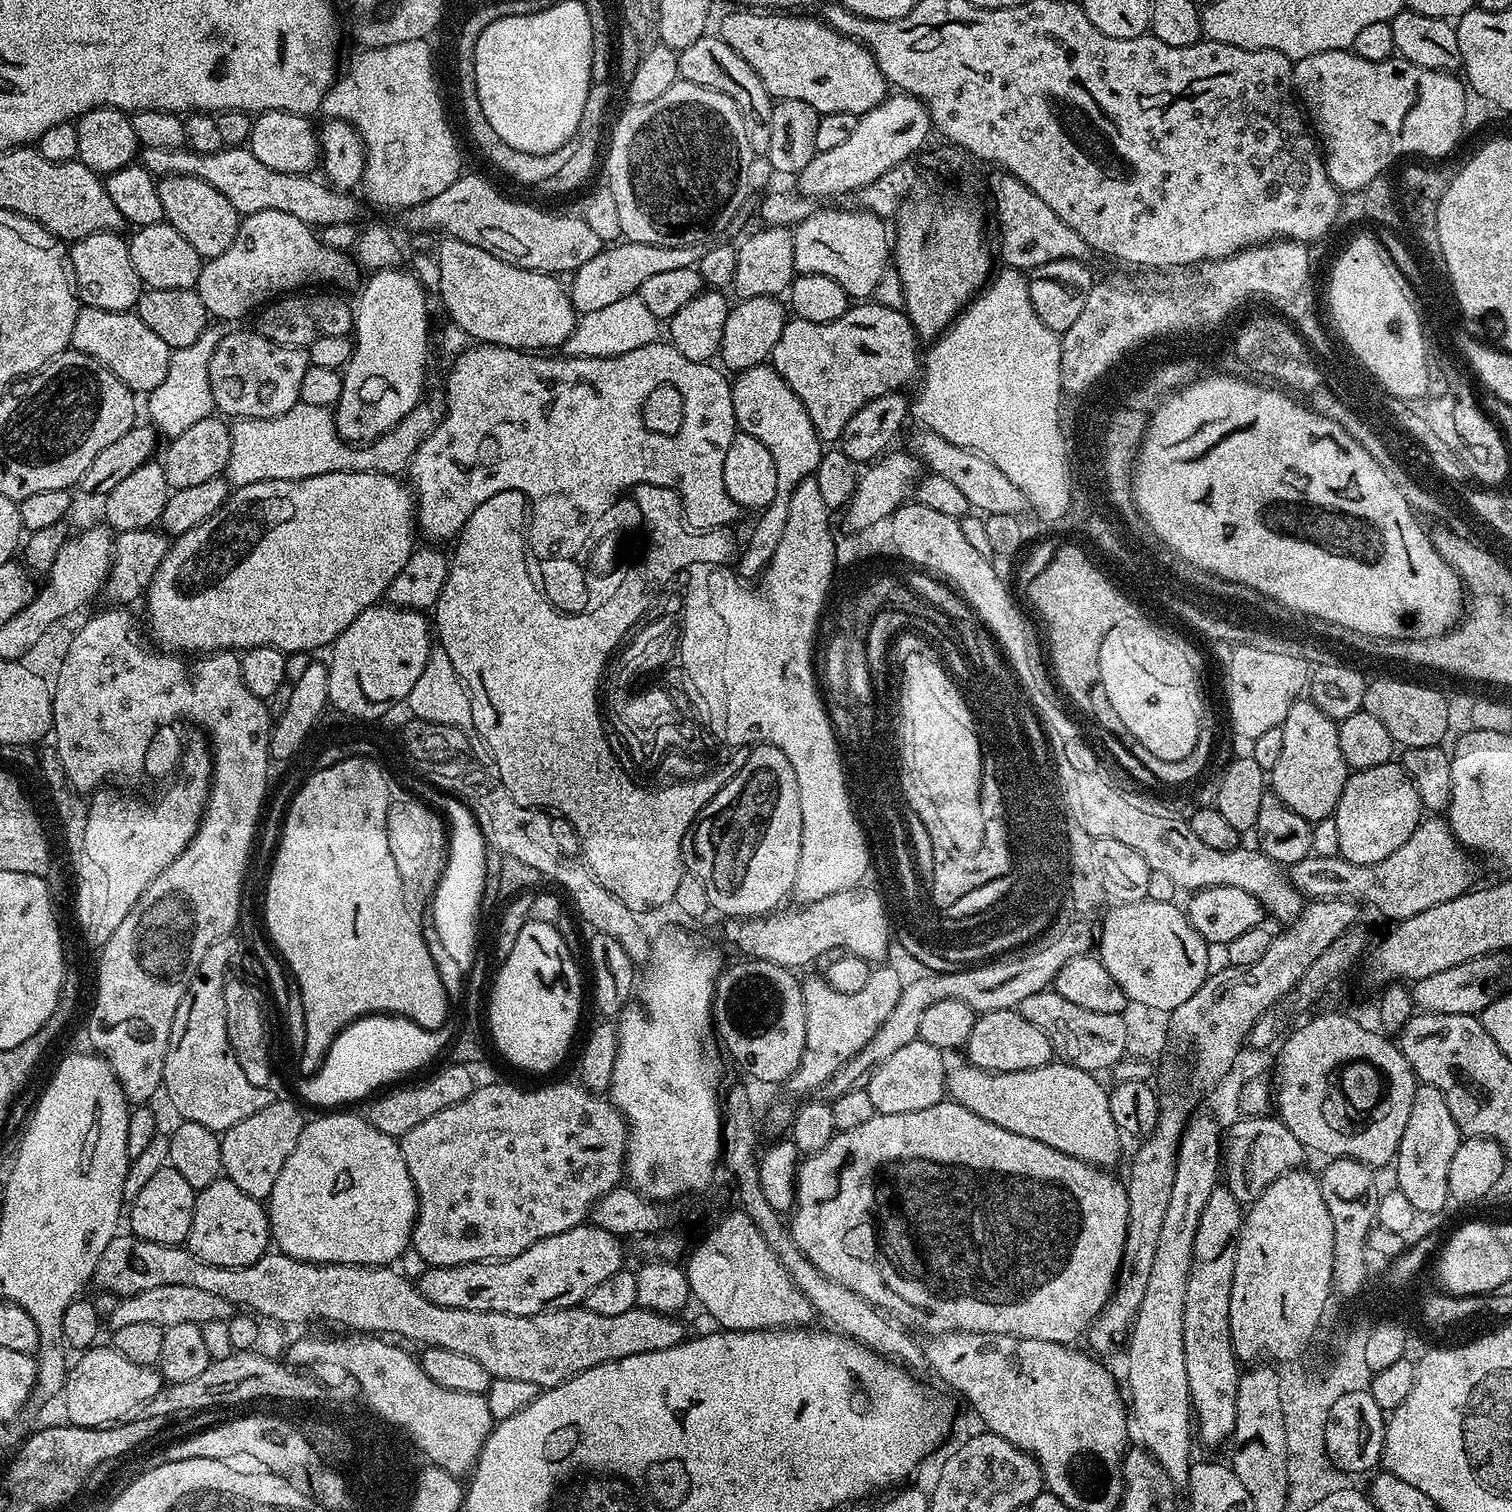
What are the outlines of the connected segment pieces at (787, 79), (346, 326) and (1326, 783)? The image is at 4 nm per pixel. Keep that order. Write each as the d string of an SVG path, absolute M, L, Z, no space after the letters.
M756 10L732 12L720 20L718 34L730 46L730 50L740 54L762 78L762 86L776 100L797 100L814 106L818 113L849 112L857 118L863 117L874 106L886 99L890 85L885 80L878 62L863 44L838 34L825 24L823 19L811 20L808 14L761 14Z
M300 290L295 294L284 294L271 302L265 303L259 309L255 331L276 344L285 344L291 348L304 348L314 338L326 338L327 336L348 336L354 328L354 308L348 304L335 291L332 290Z
M1311 699L1295 700L1290 706L1290 714L1286 714L1282 725L1282 754L1278 762L1270 770L1270 788L1294 814L1302 814L1310 822L1327 820L1335 813L1336 804L1350 775L1350 769L1342 758L1342 746L1338 746L1338 724L1331 720L1322 710L1318 710Z

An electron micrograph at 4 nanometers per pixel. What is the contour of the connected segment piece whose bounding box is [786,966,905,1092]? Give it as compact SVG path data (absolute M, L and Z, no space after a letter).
M873 967L866 986L854 994L842 994L830 986L820 974L801 983L802 1002L806 1006L806 1046L798 1070L786 1081L786 1088L792 1092L812 1092L823 1089L825 1082L850 1058L857 1056L878 1034L882 1022L890 1018L890 1010L898 1002L905 981L892 968Z

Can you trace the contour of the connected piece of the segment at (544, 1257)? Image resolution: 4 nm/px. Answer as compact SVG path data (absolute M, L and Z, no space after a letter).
M585 1222L562 1234L534 1242L534 1246L509 1260L479 1260L445 1268L428 1266L418 1277L418 1287L434 1306L450 1306L458 1310L533 1316L549 1308L575 1308L583 1305L586 1294L590 1294L598 1282L625 1267L620 1244L614 1234L602 1230L597 1224Z

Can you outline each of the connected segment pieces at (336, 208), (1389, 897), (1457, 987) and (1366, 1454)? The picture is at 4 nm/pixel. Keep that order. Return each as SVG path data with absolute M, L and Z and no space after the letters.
M185 146L174 150L145 148L142 163L153 176L193 176L210 182L218 194L222 194L234 206L234 210L249 216L262 210L282 210L282 214L294 214L304 224L317 229L332 228L335 224L348 224L360 212L360 204L347 191L337 191L323 179L311 180L311 175L282 174L282 170L270 170L254 158L247 146L219 148L214 154L193 152Z
M1424 818L1414 834L1410 834L1394 854L1382 858L1382 862L1355 864L1341 855L1310 854L1291 865L1287 874L1305 898L1351 900L1360 906L1369 904L1388 922L1399 922L1422 914L1422 910L1430 910L1430 906L1442 906L1442 902L1450 902L1450 898L1458 898L1469 891L1477 883L1476 864L1471 858L1469 849L1463 848L1454 838L1447 819Z
M1504 954L1479 956L1470 962L1450 966L1450 970L1442 970L1439 974L1430 974L1430 978L1415 981L1410 988L1413 1005L1421 1012L1476 1016L1505 991L1504 983L1508 980L1506 957L1507 955Z
M1370 1390L1342 1394L1330 1408L1323 1432L1331 1464L1348 1476L1366 1472L1372 1467L1375 1469L1383 1459L1385 1430L1385 1413L1374 1401Z

